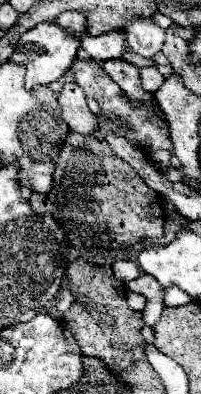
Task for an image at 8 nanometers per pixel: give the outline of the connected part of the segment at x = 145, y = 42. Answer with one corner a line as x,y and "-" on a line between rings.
139,17
125,27
127,45
143,57
153,57
165,43
165,29
153,23
151,17

